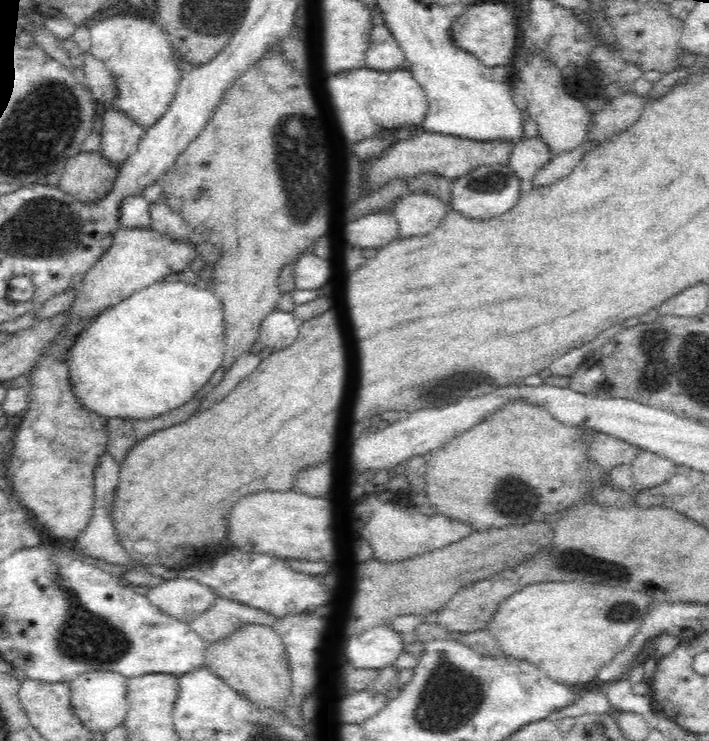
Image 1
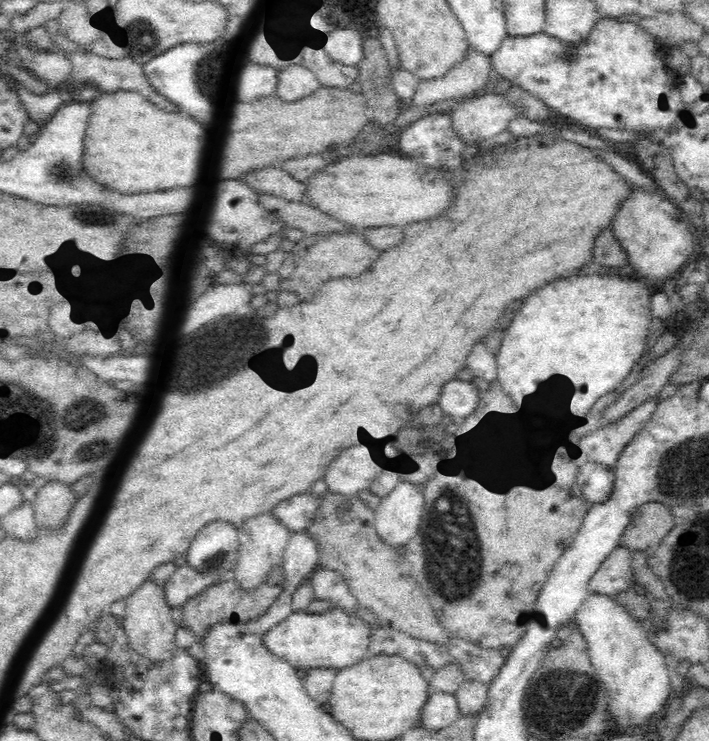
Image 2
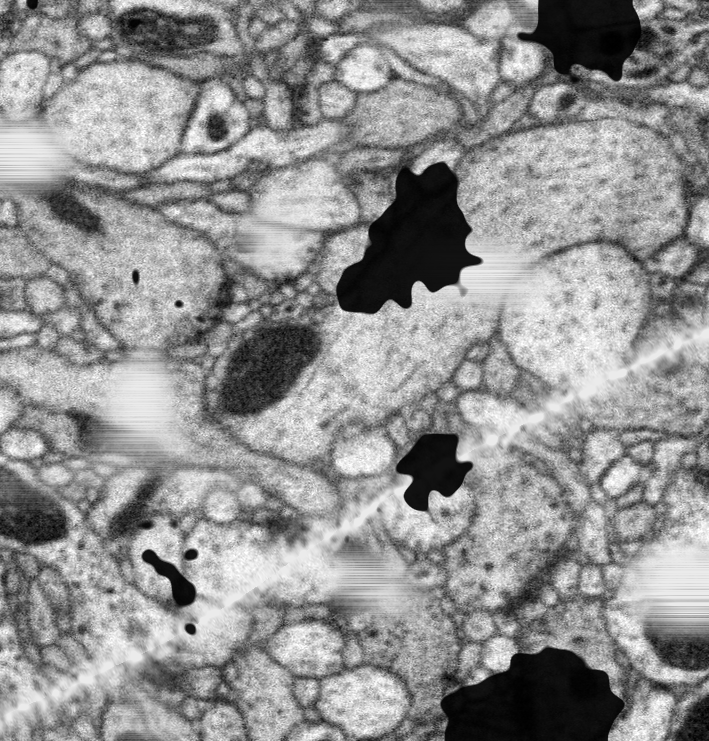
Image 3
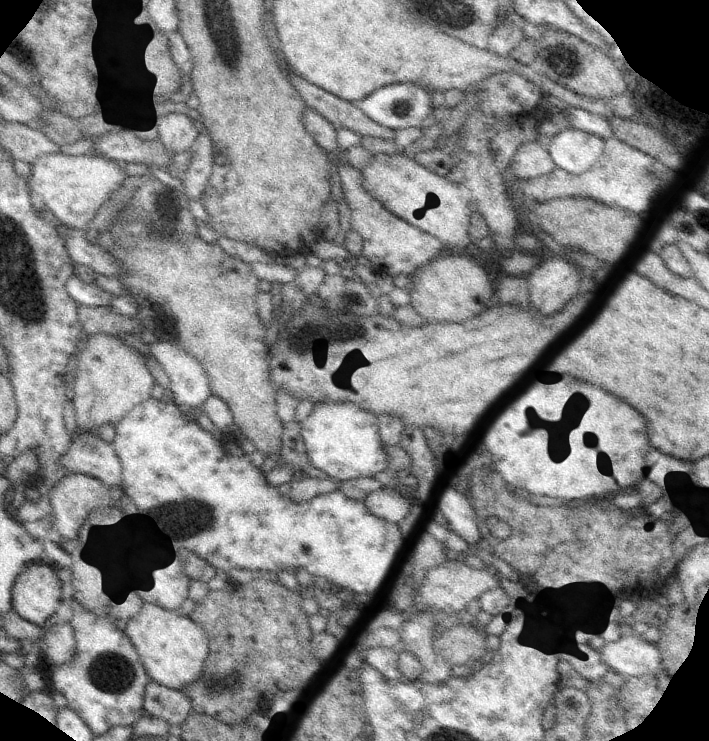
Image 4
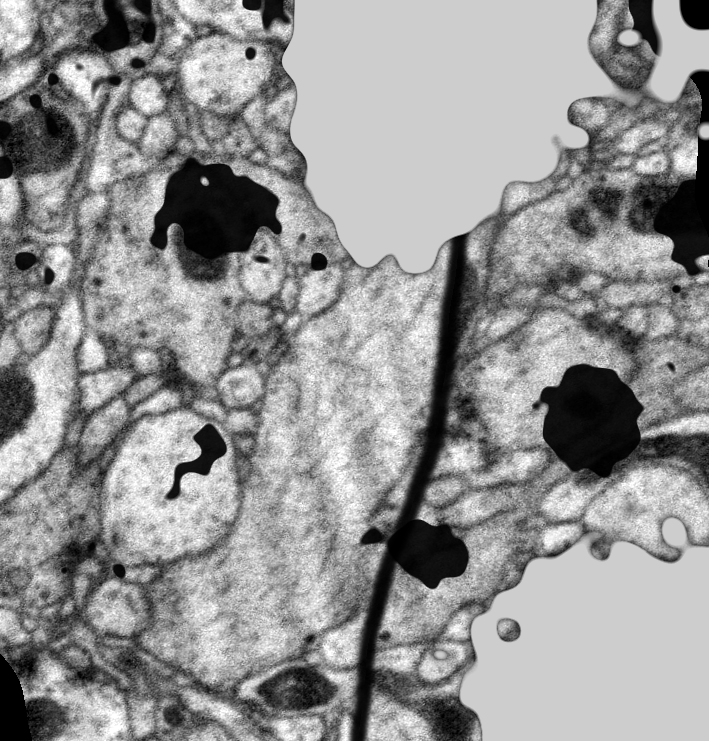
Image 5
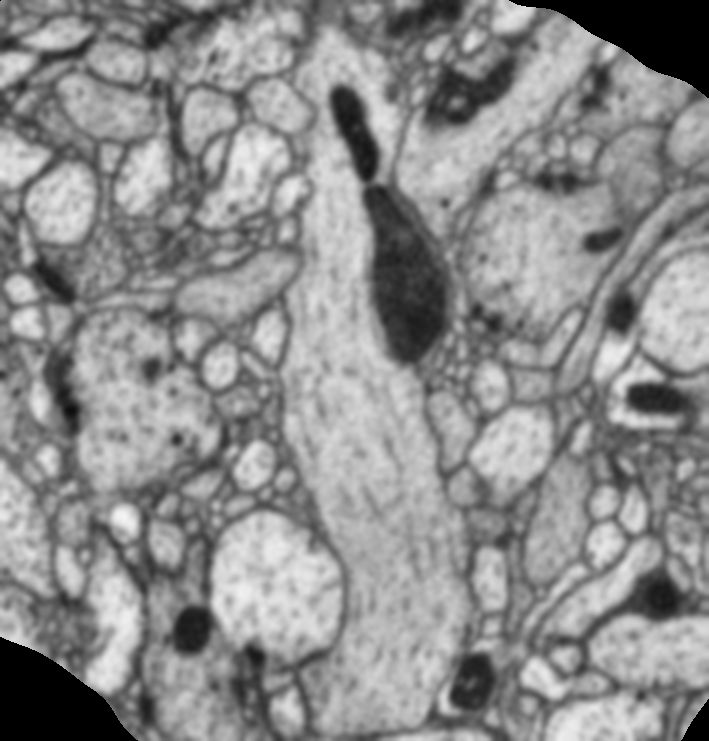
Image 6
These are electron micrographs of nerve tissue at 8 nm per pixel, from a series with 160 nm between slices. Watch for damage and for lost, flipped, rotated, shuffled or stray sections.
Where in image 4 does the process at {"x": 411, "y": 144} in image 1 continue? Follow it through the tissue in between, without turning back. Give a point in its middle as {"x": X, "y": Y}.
{"x": 75, "y": 497}

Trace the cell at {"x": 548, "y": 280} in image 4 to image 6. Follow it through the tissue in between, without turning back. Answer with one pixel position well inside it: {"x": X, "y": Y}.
{"x": 487, "y": 570}

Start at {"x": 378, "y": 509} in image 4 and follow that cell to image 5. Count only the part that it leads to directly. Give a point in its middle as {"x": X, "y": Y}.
{"x": 262, "y": 272}

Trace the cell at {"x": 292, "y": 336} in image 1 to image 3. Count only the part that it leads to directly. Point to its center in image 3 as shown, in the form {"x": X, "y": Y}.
{"x": 476, "y": 408}

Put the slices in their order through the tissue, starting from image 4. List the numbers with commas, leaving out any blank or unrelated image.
4, 3, 6, 5, 2, 1

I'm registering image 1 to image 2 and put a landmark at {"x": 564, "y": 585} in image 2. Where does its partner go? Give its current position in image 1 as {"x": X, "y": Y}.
{"x": 186, "y": 126}

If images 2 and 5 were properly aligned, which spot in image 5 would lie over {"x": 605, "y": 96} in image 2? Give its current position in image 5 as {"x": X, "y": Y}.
{"x": 223, "y": 719}

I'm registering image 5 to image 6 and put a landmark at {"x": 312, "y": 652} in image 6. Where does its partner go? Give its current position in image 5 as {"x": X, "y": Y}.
{"x": 166, "y": 572}

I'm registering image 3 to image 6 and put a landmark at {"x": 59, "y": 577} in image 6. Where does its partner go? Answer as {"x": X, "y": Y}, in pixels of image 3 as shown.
{"x": 695, "y": 506}

